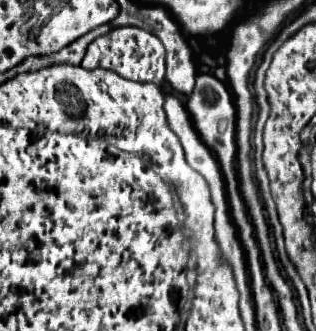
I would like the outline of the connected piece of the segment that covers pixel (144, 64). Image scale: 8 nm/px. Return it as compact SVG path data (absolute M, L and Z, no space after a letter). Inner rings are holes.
M115 27L109 33L97 37L87 47L81 65L85 69L91 69L91 67L111 69L123 79L161 85L165 79L165 49L163 49L163 43L153 33L141 27Z

